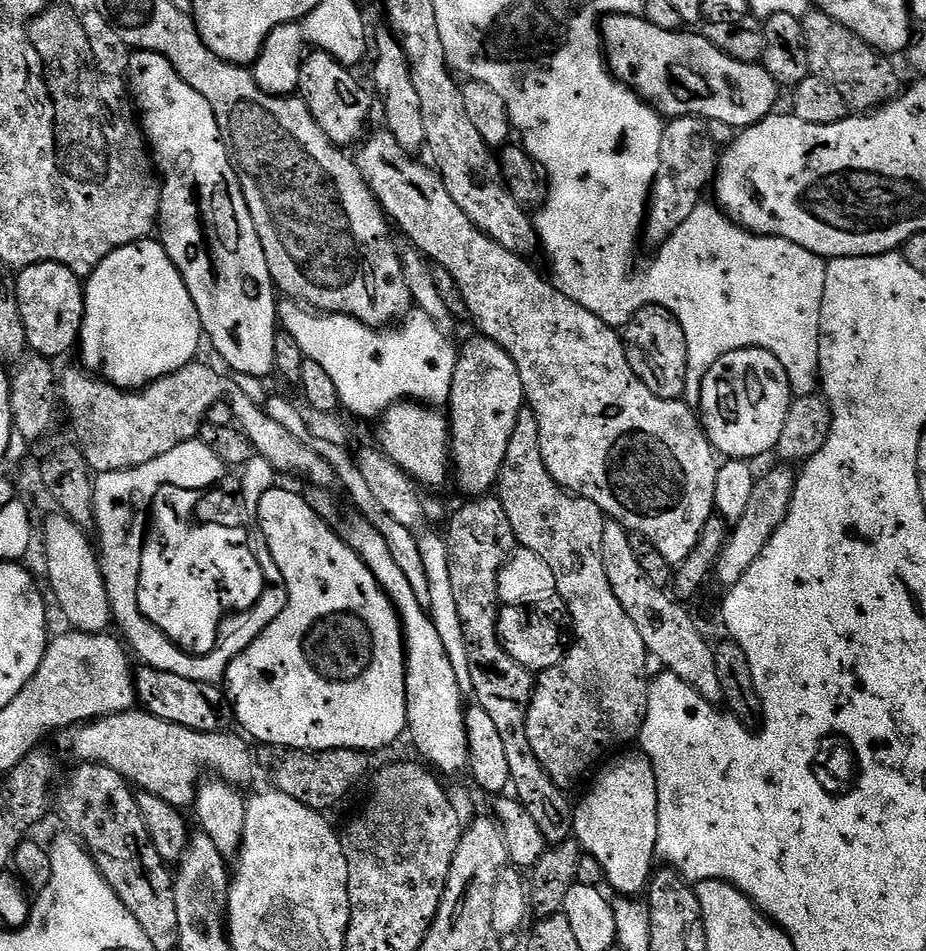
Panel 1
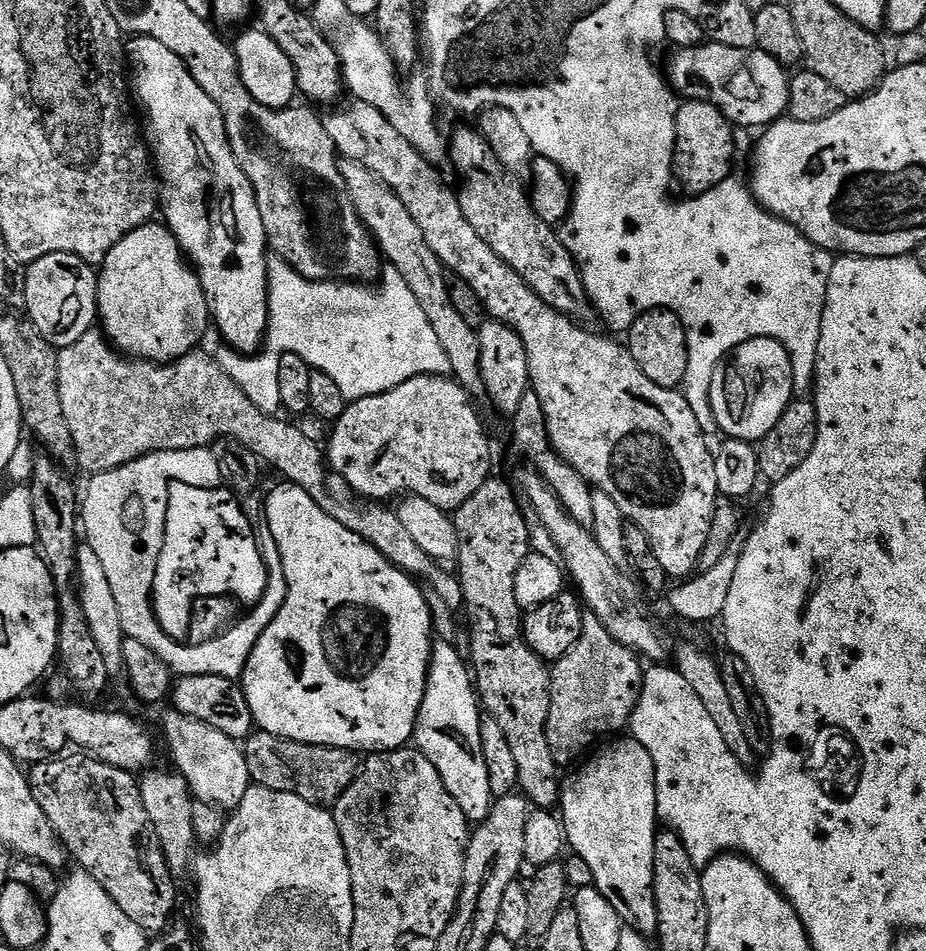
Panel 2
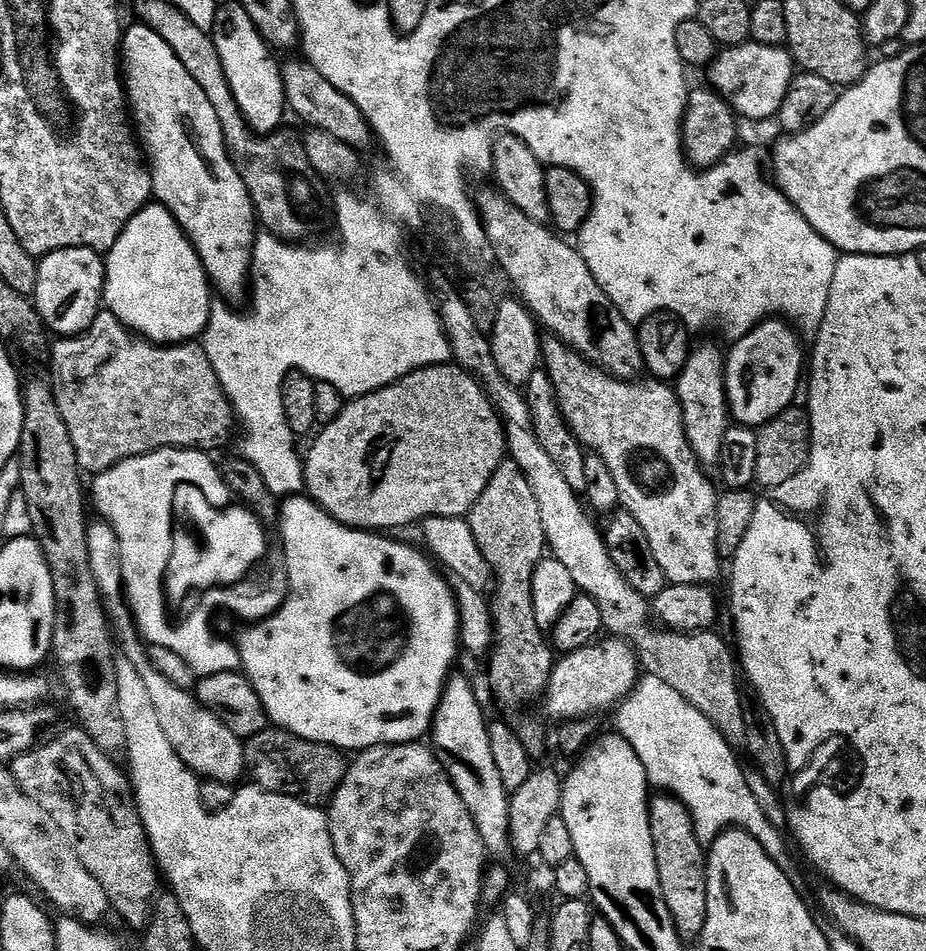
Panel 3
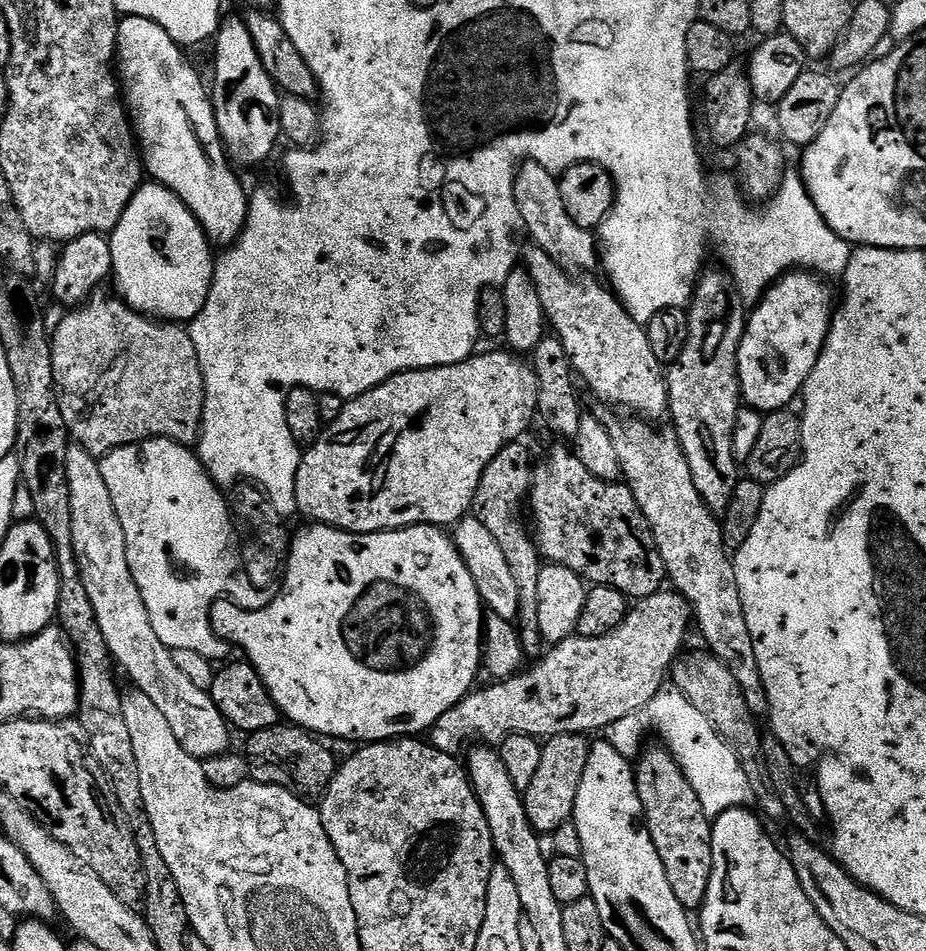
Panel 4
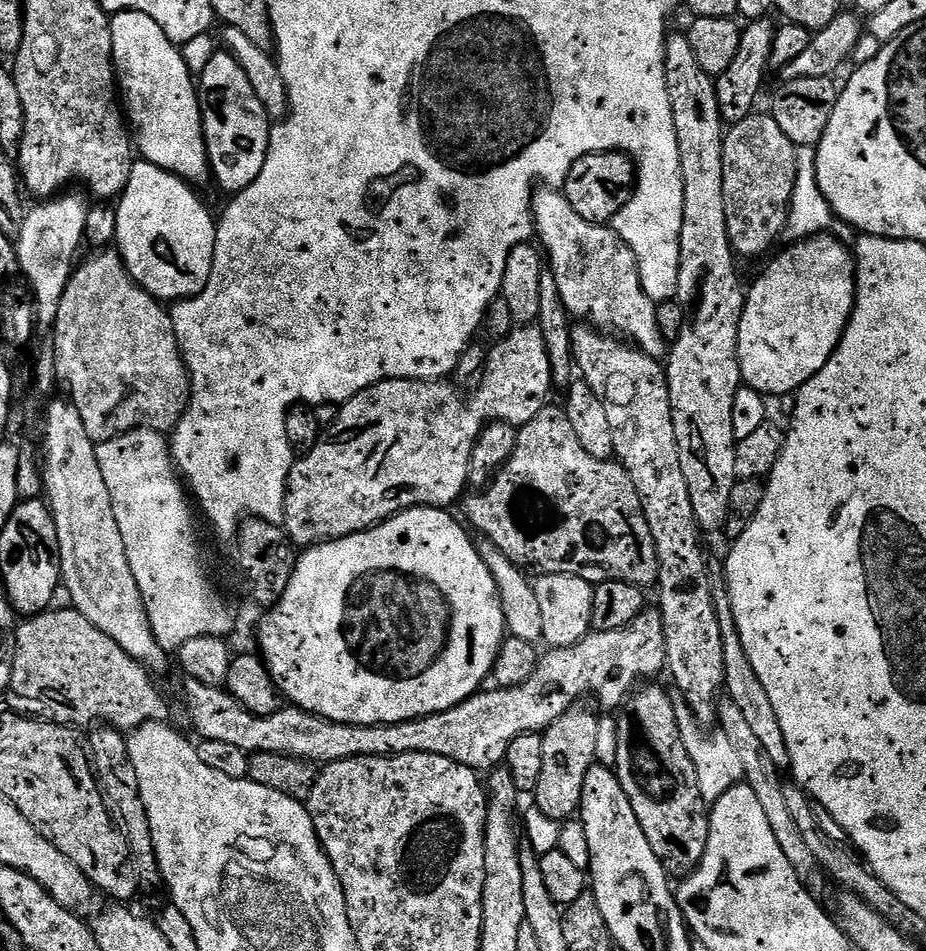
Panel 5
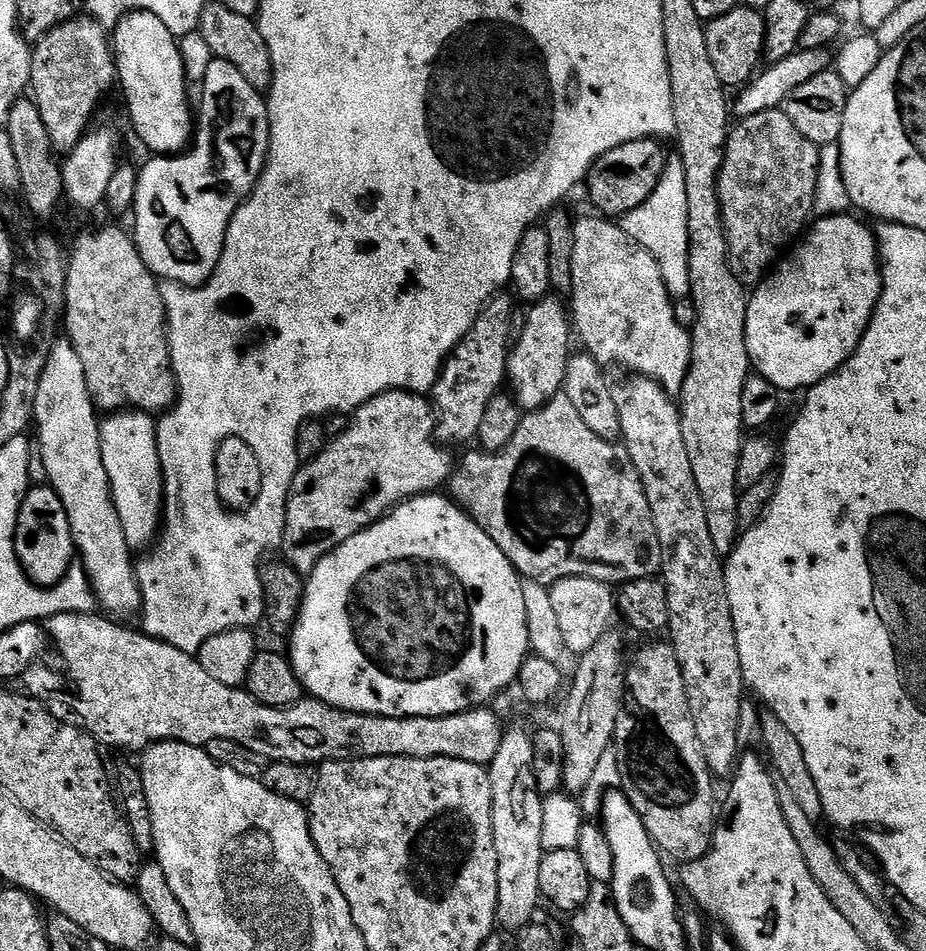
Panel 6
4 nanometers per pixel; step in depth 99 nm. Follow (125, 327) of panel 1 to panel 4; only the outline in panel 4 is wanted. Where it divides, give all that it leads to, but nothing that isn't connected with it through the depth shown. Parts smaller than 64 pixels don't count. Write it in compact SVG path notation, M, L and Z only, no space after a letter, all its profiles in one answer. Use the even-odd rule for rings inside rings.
M155 182L141 183L139 190L134 194L134 198L126 206L126 210L122 214L120 224L110 233L110 243L112 246L112 276L116 280L115 291L121 300L135 312L141 312L143 316L155 318L161 322L191 322L194 317L202 310L202 306L206 306L206 298L210 294L210 286L212 285L212 270L214 267L214 251L213 245L210 243L207 234L202 230L202 226L194 214L190 214L190 210L182 202L182 198L178 198L178 194L174 194L170 189L164 188Z

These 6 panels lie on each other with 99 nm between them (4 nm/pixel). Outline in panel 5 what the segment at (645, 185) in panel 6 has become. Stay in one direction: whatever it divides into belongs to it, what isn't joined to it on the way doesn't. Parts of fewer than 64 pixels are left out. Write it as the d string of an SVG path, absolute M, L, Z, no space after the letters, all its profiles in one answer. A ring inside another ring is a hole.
M605 152L594 156L583 156L570 170L563 181L562 191L570 206L582 214L582 218L596 224L607 225L632 202L638 183L638 168L631 156L623 152Z

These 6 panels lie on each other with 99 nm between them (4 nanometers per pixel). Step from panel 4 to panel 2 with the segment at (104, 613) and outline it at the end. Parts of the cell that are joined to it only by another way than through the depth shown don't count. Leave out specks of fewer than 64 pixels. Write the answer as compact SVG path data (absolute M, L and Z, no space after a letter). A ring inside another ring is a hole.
M168 710L164 716L164 736L168 739L168 748L172 751L175 771L180 773L188 784L188 791L195 799L217 804L219 808L234 810L246 798L246 790L253 787L250 766L246 766L244 749L237 741L230 739L222 730L214 730L214 726L206 726L206 722L198 722L179 710Z

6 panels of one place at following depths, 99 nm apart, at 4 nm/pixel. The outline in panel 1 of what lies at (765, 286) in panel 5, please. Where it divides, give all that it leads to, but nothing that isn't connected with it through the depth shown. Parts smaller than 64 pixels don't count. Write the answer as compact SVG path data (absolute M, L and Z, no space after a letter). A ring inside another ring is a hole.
M743 348L710 366L702 382L698 415L704 433L721 457L752 462L755 456L771 453L778 438L782 438L782 426L793 399L782 362L761 348Z

